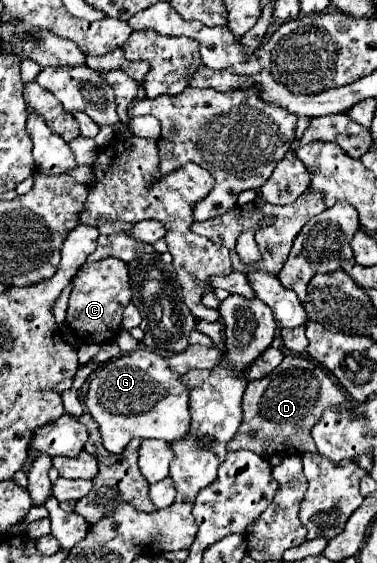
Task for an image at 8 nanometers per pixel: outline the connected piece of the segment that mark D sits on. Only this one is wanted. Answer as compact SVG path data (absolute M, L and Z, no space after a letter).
M285 355L281 365L273 369L265 379L249 381L241 409L243 421L235 437L229 441L227 451L247 449L261 457L285 453L315 453L315 443L311 437L311 427L321 419L323 411L329 407L351 409L351 401L335 385L335 381L313 361L301 359L297 355Z

